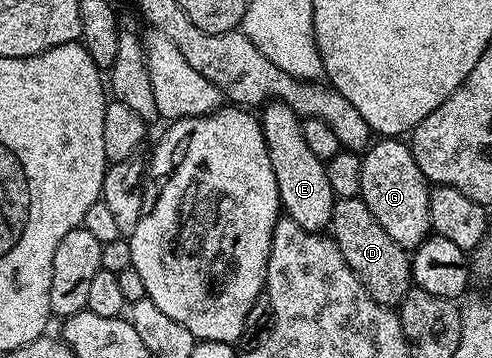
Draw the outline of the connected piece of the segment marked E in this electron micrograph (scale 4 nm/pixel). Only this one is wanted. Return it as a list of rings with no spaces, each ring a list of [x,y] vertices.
[[[271,101],[261,110],[260,120],[268,159],[272,159],[272,172],[276,174],[281,212],[300,223],[304,231],[320,233],[329,230],[336,198],[328,183],[325,164],[316,159],[316,154],[308,148],[308,142],[304,139],[303,118],[282,101]]]

